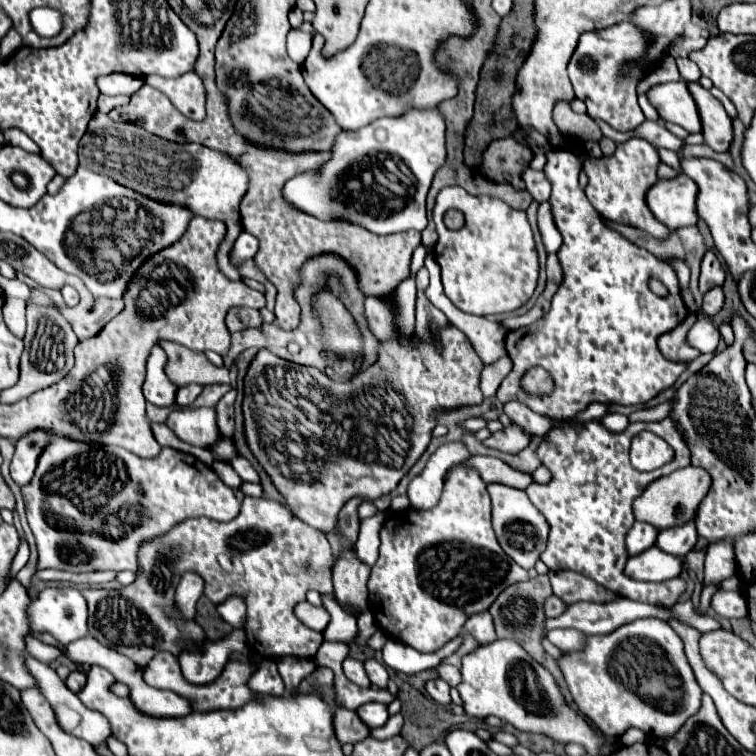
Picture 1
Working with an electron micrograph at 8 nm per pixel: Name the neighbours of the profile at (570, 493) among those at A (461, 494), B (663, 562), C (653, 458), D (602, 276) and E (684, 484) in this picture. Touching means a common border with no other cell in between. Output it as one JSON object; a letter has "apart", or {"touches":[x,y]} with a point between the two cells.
{"A":"apart","B":{"touches":[643,580]},"C":{"touches":[661,439]},"D":{"touches":[562,418]},"E":{"touches":[649,484]}}

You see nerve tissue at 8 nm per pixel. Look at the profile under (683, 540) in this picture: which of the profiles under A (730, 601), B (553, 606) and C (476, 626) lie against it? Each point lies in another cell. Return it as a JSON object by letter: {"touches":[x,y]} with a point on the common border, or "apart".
{"A":"apart","B":"apart","C":"apart"}

